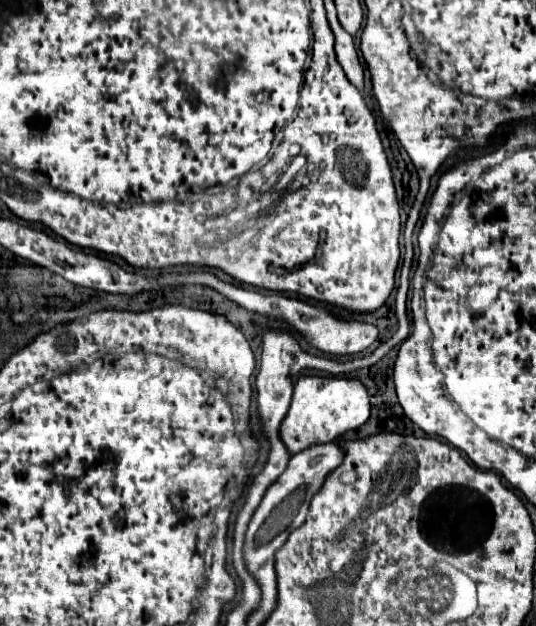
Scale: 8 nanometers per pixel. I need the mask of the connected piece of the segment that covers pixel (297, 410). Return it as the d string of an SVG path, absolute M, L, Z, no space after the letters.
M300 376L294 386L290 410L280 426L280 436L292 454L310 444L334 440L338 434L360 428L370 418L368 388L346 376Z

